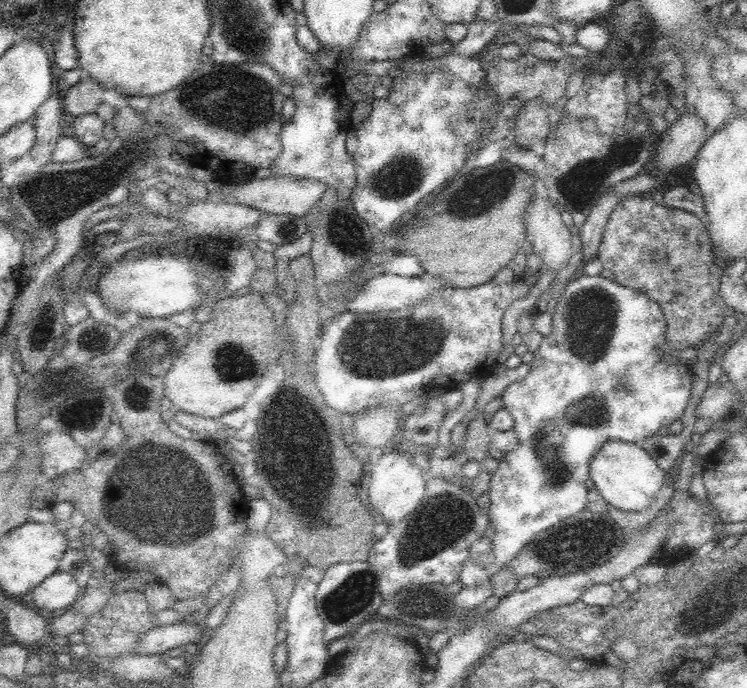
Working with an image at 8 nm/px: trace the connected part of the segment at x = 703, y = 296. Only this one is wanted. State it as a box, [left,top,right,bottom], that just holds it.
[597,194,731,358]

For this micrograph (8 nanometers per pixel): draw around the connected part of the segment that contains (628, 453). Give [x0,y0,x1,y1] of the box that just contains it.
[589,441,666,512]

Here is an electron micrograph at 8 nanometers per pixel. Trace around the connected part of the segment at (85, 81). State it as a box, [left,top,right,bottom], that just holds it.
[64,71,104,117]

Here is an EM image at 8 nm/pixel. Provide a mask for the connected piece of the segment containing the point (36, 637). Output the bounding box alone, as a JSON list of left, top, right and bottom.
[4,604,46,645]

